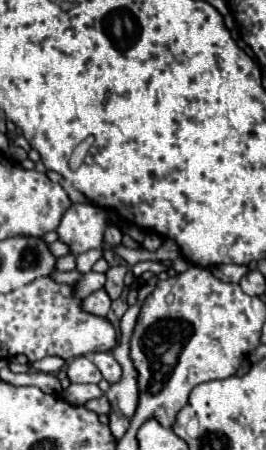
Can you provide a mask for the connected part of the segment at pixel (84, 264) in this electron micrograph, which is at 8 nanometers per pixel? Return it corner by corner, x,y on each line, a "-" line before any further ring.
91,249
91,251
85,251
81,255
77,255
77,269
81,273
89,273
91,267
103,257
103,249

